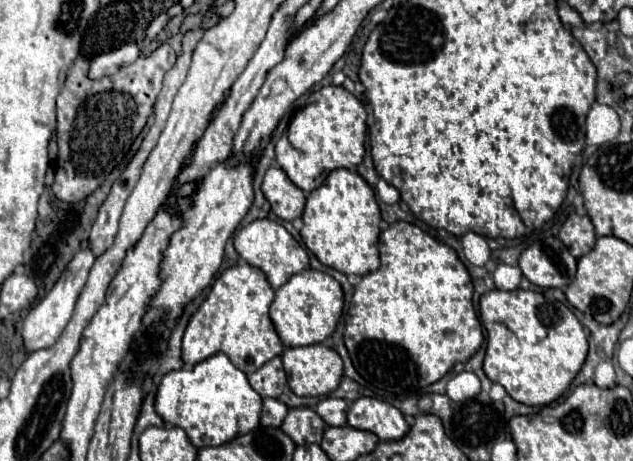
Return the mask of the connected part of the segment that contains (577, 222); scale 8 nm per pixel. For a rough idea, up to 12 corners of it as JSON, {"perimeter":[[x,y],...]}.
{"perimeter":[[570,215],[558,239],[578,259],[586,255],[596,233],[590,217]]}

